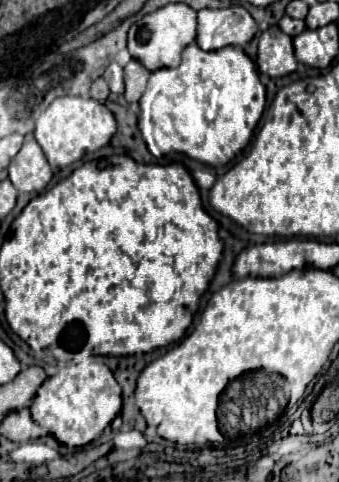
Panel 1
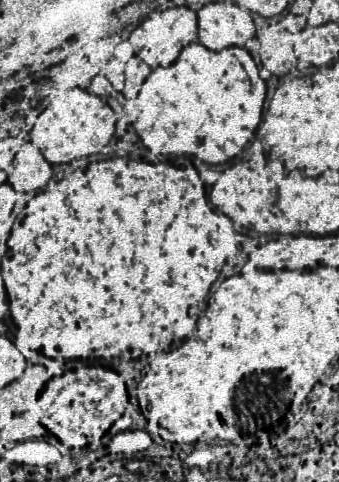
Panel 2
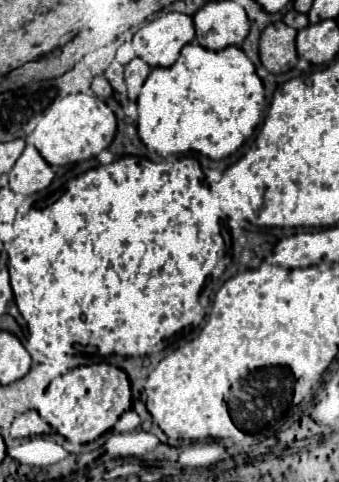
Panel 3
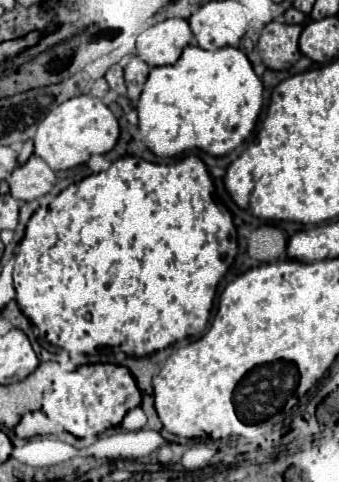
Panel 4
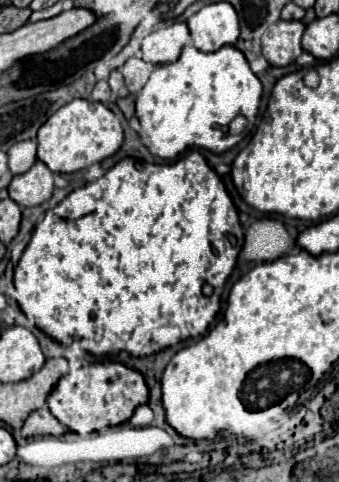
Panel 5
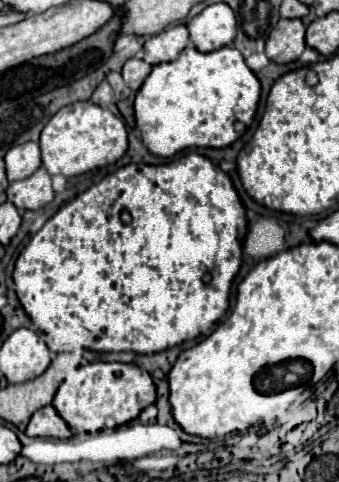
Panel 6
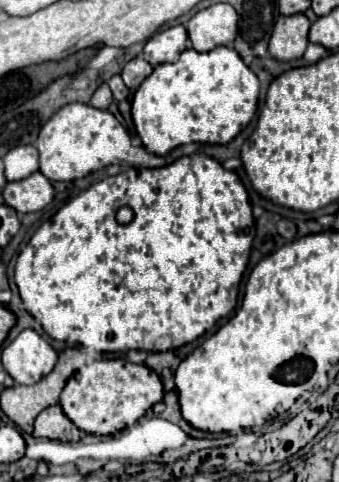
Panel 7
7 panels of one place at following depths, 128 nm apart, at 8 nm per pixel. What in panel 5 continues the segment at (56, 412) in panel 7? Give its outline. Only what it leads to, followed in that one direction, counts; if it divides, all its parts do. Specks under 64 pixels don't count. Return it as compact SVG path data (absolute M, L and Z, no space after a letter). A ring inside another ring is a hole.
M40 408L28 416L22 428L24 438L32 436L62 436L66 430L64 426L48 412L48 408Z

